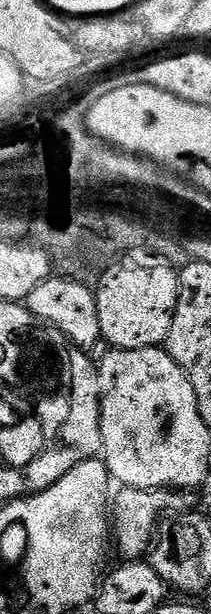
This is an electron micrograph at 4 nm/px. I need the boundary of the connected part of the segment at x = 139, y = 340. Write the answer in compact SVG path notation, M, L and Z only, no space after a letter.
M124 257L100 276L95 292L100 305L100 338L105 344L109 343L109 348L125 351L167 344L180 300L180 272L175 266Z

